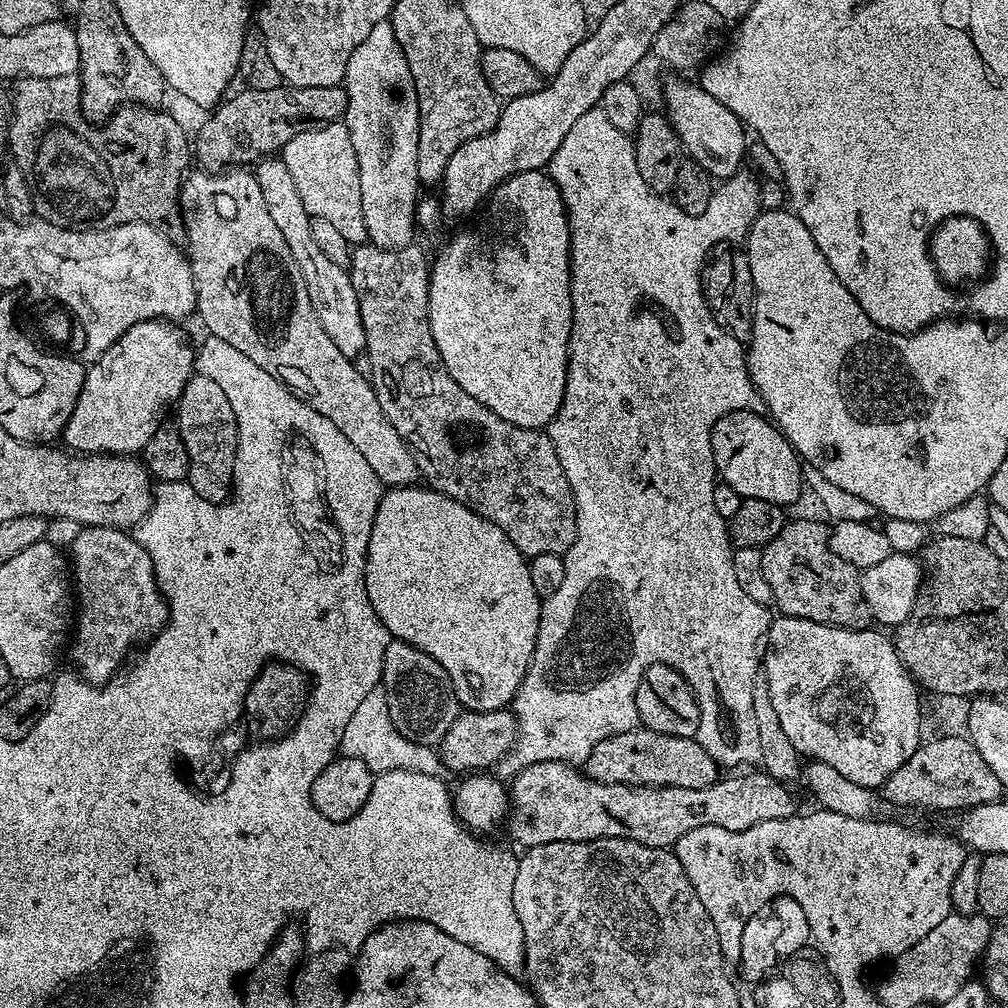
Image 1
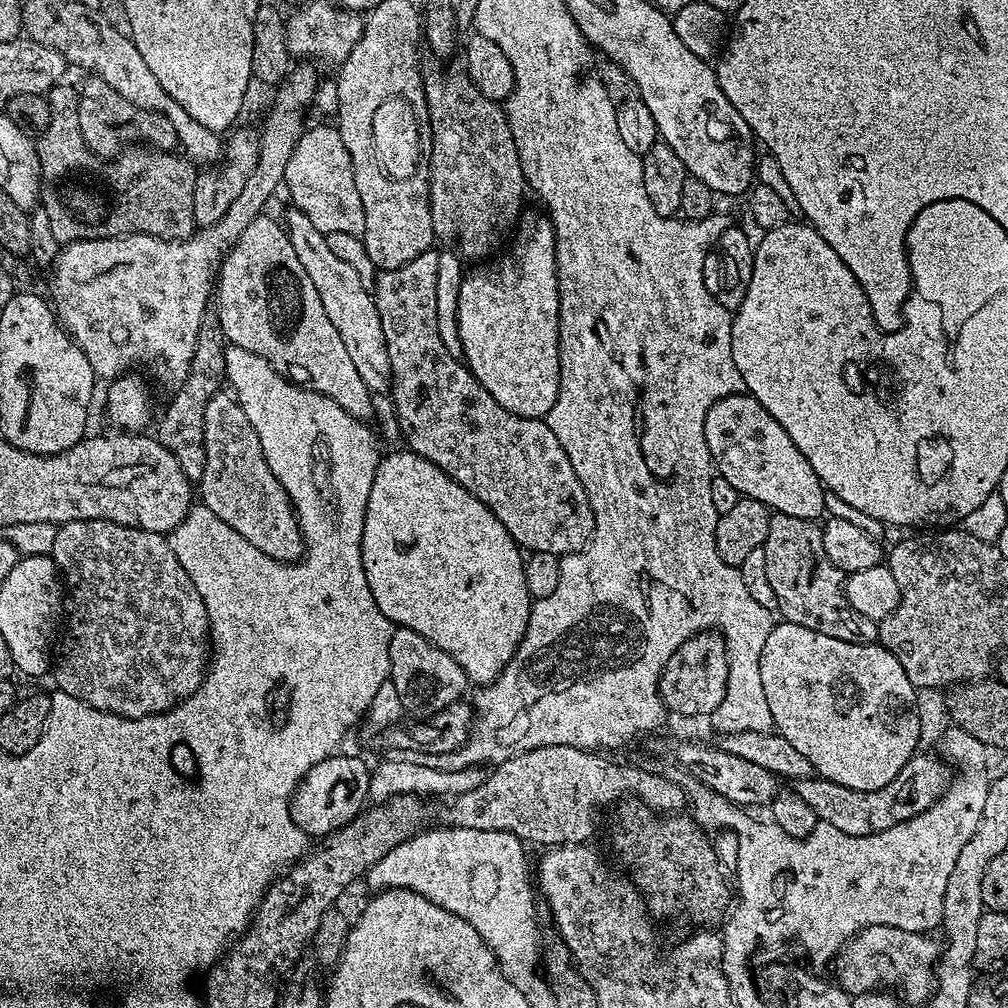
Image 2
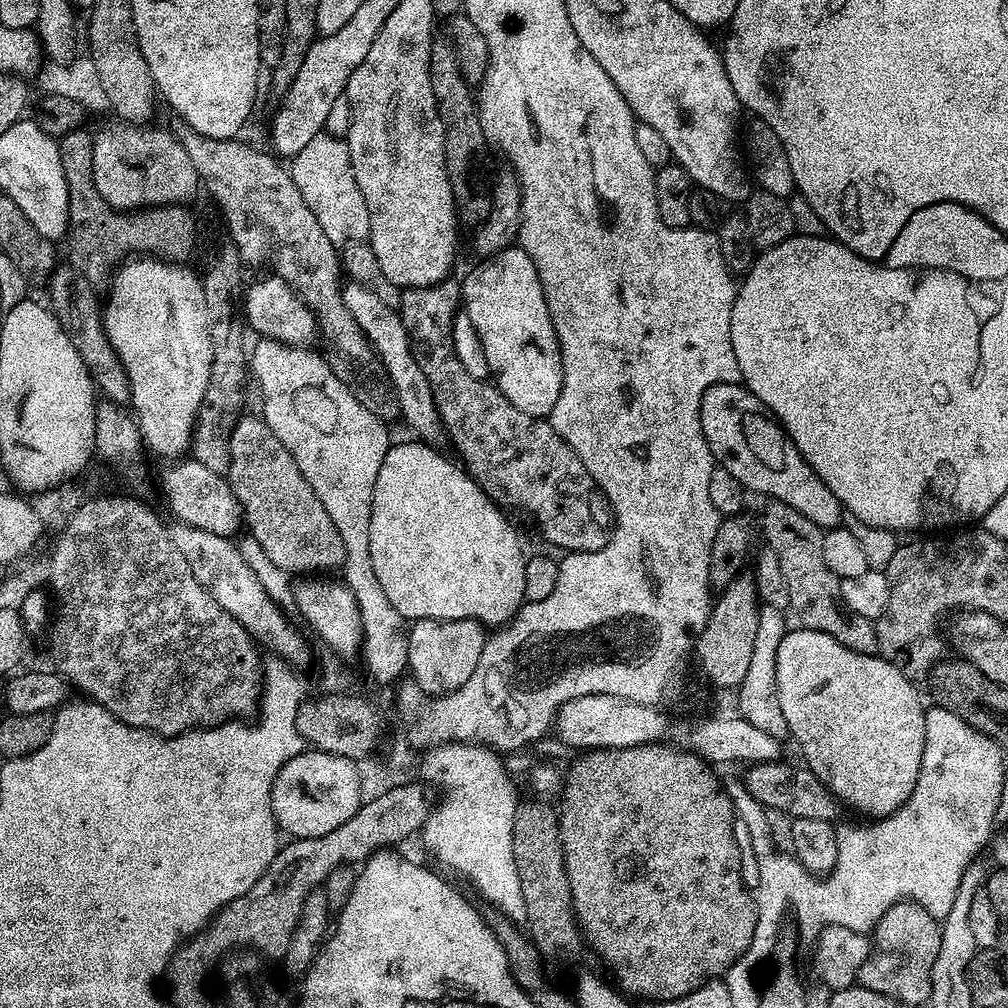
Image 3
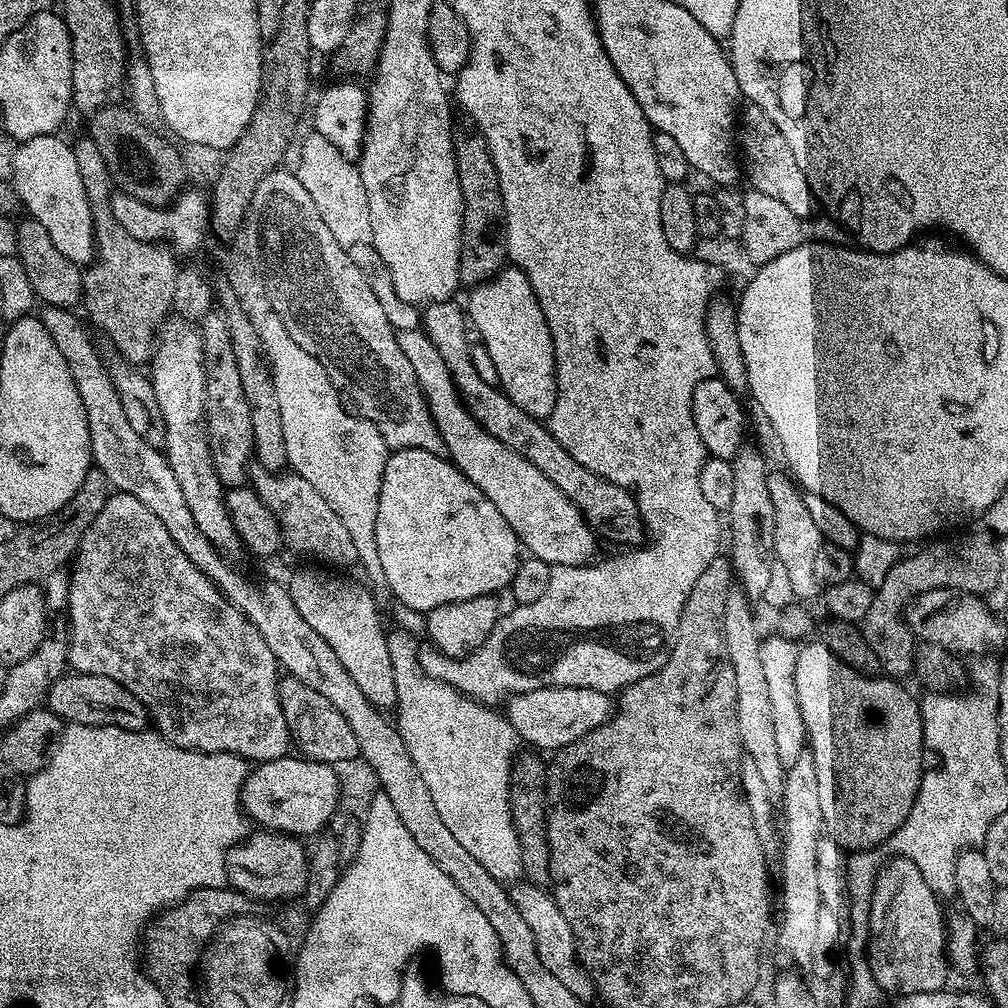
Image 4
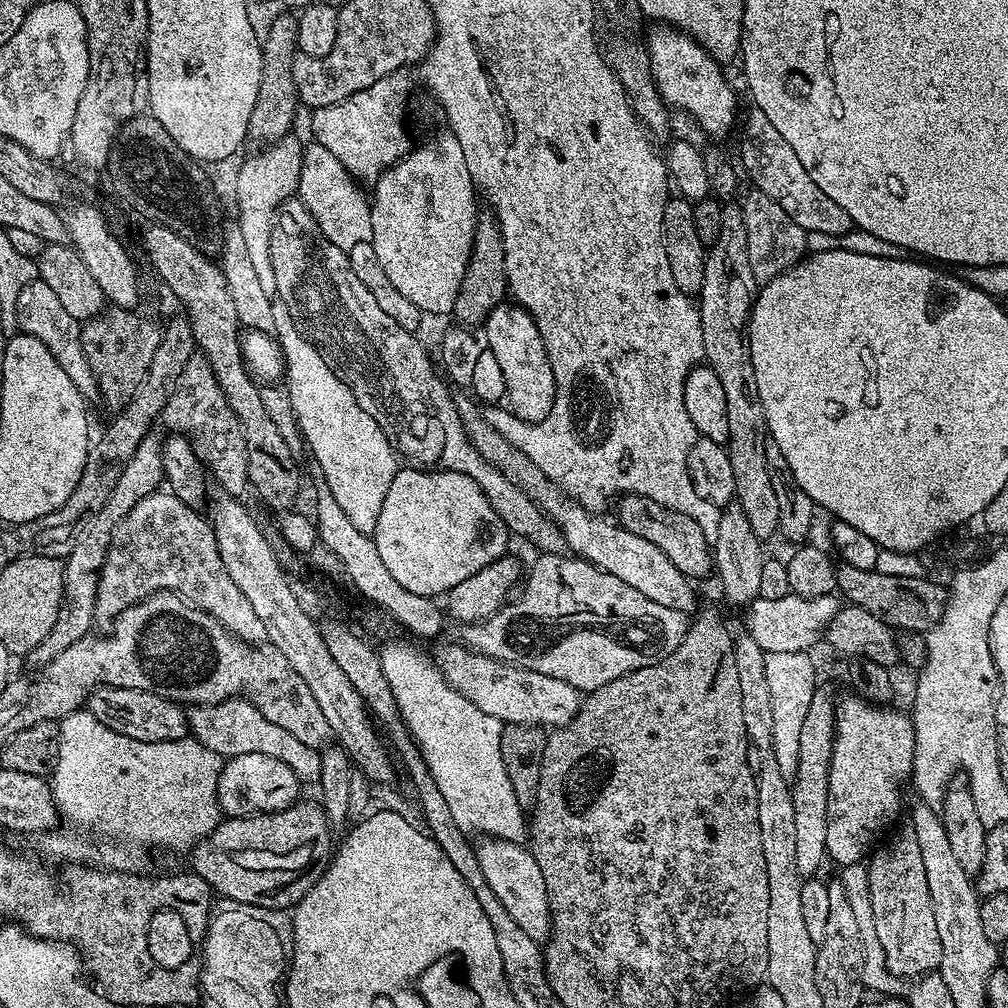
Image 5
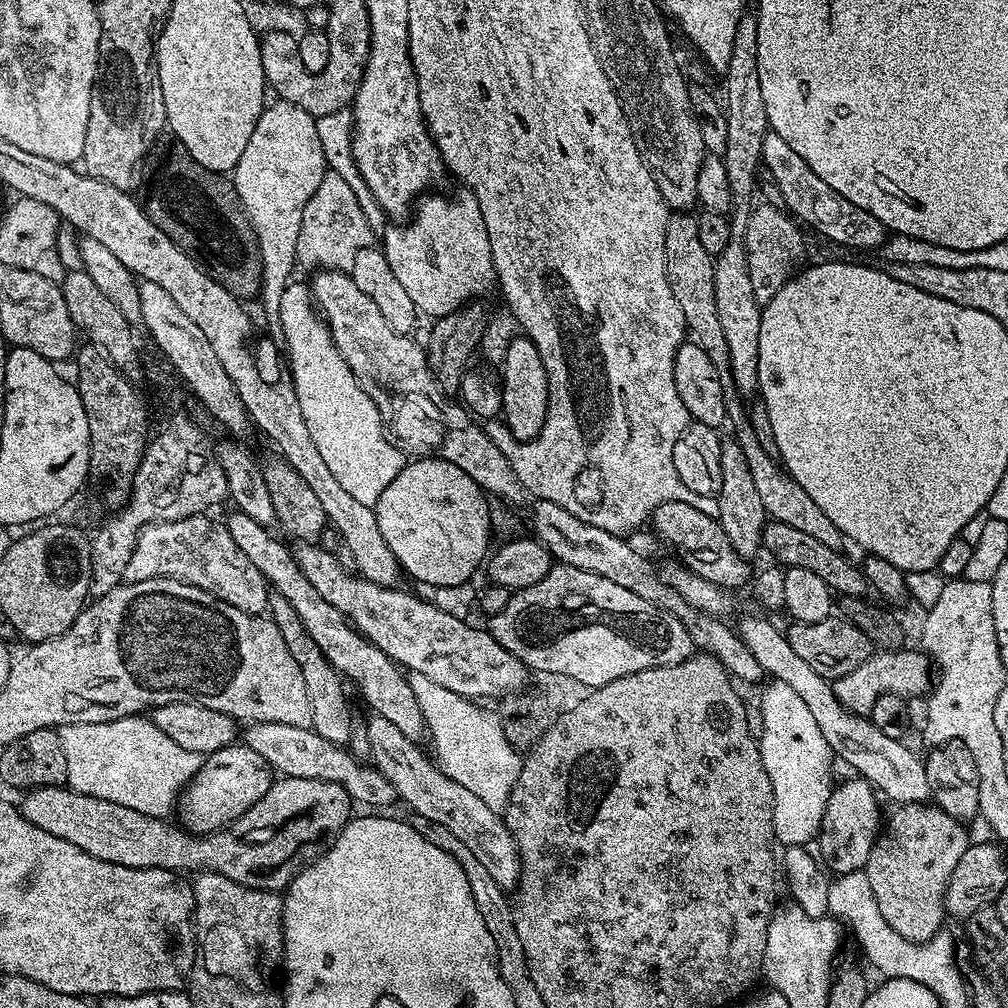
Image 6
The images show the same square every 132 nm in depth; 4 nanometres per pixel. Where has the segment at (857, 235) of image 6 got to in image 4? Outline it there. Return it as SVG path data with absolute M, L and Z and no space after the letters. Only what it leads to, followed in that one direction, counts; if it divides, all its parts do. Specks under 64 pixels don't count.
M745 103L738 112L736 125L738 137L738 156L742 161L742 172L753 189L762 194L770 194L783 202L793 214L801 218L811 218L817 215L818 201L812 188L806 182L806 174L798 166L786 138L782 138L782 130L762 114L757 104Z

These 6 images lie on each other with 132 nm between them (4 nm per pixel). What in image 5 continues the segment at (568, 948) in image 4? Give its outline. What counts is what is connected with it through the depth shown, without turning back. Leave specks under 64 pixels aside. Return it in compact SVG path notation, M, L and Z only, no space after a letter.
M495 838L481 839L475 849L487 885L494 890L502 906L506 906L510 918L518 922L520 929L529 938L538 942L547 941L552 932L552 911L548 905L546 878L542 878L542 870L538 870L538 862L532 857L531 851L524 844Z

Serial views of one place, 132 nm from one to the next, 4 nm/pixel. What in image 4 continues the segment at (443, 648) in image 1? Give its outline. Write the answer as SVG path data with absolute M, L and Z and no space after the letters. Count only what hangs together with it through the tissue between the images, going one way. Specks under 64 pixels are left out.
M398 448L391 455L385 464L383 461L376 497L378 558L382 558L389 593L397 596L403 607L427 614L450 602L505 591L520 565L522 545L510 530L510 522L498 514L498 506L443 455L421 448Z

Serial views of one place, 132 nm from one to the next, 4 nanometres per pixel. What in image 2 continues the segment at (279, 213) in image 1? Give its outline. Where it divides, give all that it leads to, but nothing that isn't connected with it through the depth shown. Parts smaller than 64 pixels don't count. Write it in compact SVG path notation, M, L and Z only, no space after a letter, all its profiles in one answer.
M289 207L289 212L282 216L282 223L290 238L290 246L294 246L294 254L298 254L298 262L302 262L306 274L310 274L310 282L314 282L318 289L318 298L322 298L322 306L334 330L338 330L362 382L366 382L373 394L387 393L392 382L392 367L388 361L386 334L382 334L382 318L378 318L375 295L362 286L362 278L358 278L358 273L348 263L342 262L342 258L330 251L325 229L314 226L302 210Z

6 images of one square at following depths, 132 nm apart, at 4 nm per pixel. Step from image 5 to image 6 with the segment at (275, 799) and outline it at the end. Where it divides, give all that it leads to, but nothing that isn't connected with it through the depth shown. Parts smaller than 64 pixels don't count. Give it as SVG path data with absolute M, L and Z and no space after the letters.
M243 742L226 746L217 752L209 752L203 757L199 770L178 796L179 823L184 831L198 836L216 832L226 825L234 823L266 790L270 790L274 772L262 758Z

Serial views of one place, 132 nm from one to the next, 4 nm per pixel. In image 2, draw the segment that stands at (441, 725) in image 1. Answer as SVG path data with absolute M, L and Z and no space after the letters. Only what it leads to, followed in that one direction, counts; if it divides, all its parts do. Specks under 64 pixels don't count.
M397 627L390 638L390 670L391 680L402 698L402 706L412 718L431 718L437 716L442 709L450 706L455 700L465 695L464 687L469 687L468 675L446 654L422 634L409 628Z

